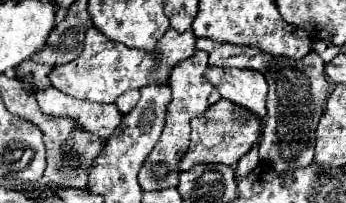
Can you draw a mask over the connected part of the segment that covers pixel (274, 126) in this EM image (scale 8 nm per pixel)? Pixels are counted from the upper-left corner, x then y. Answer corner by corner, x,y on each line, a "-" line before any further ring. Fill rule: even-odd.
196,39
196,49
206,51
212,65
242,69
252,67
268,79
270,95
260,141
260,161
268,163
276,173
290,173
300,167
308,167
314,159
314,131
330,95
330,83
324,75
322,57
318,53
310,53
304,57
304,61
288,61
288,57
268,57
268,53
260,53
260,49
218,43
212,39
-
294,71
302,71
302,75
294,75

